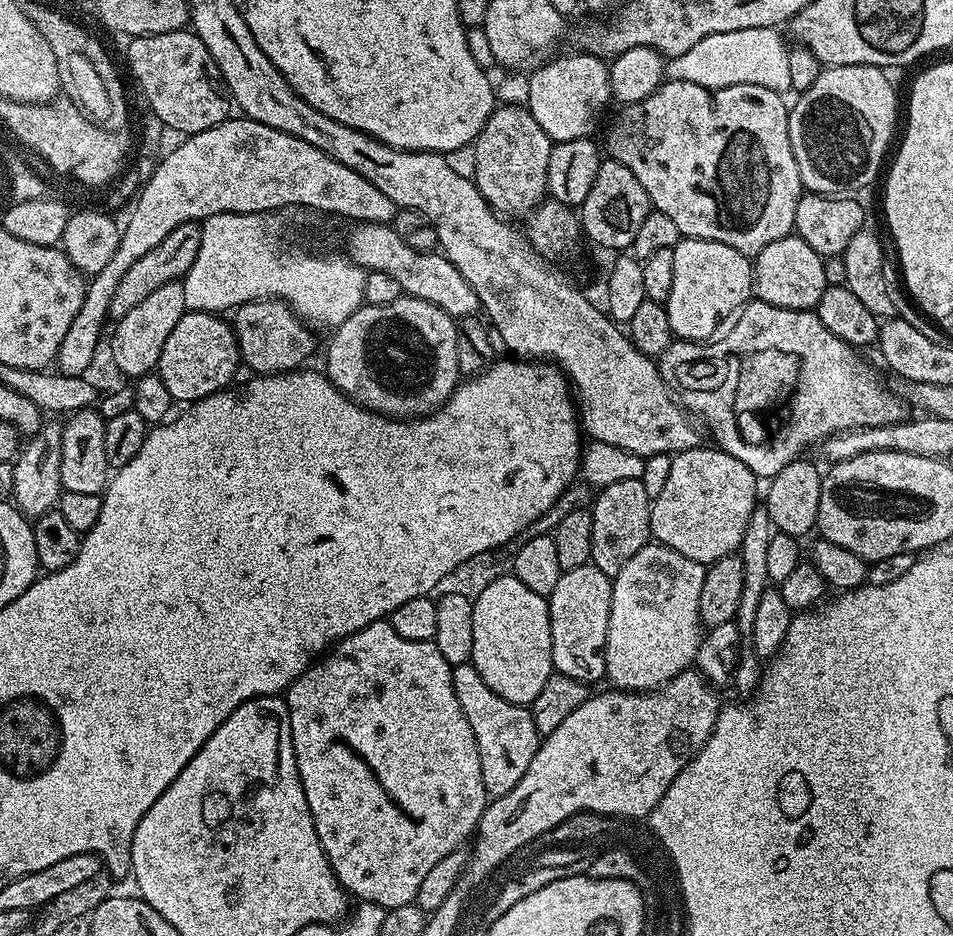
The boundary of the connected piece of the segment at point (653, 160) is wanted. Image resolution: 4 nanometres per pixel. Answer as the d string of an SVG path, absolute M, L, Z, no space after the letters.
M665 79L660 87L656 88L645 100L623 105L619 109L621 112L613 118L612 125L608 128L606 152L611 159L626 166L626 170L630 170L630 174L634 174L638 182L642 182L642 190L646 190L653 209L670 217L678 225L681 237L722 242L726 246L734 246L734 250L739 252L755 254L761 252L766 246L770 246L770 242L778 242L778 238L793 235L796 226L794 210L798 210L798 202L802 195L798 162L794 162L794 150L790 146L790 130L788 129L790 108L787 103L784 105L784 100L785 97L781 93L766 90L766 86L739 84L713 91L711 88L698 86L694 82Z

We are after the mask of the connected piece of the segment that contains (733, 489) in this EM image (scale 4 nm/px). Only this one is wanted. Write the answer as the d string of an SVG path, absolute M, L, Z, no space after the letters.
M715 446L688 448L672 456L670 475L662 494L652 502L650 514L651 539L665 544L670 550L705 566L731 556L740 547L752 511L758 506L756 500L758 478L738 458L726 454Z

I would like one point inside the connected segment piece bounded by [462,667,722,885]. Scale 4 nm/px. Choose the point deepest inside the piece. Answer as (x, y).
(616, 755)

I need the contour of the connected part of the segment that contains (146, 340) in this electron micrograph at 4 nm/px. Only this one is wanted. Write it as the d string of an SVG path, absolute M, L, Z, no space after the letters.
M180 280L170 282L166 286L158 286L154 294L142 298L134 310L127 312L121 320L115 321L116 329L112 332L110 345L113 350L115 365L125 378L139 378L149 375L159 365L162 346L166 346L166 338L170 338L170 330L178 326L186 311L186 294Z

